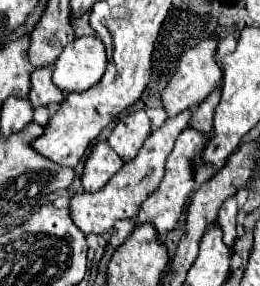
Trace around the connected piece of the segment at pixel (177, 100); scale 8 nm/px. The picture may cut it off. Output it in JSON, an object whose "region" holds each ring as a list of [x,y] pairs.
{"region":[[[208,37],[182,55],[176,75],[170,79],[170,83],[162,91],[162,103],[164,103],[164,109],[168,111],[168,117],[174,117],[188,107],[200,105],[218,87],[222,79],[222,69],[216,63],[216,45],[218,45],[218,39]]]}

